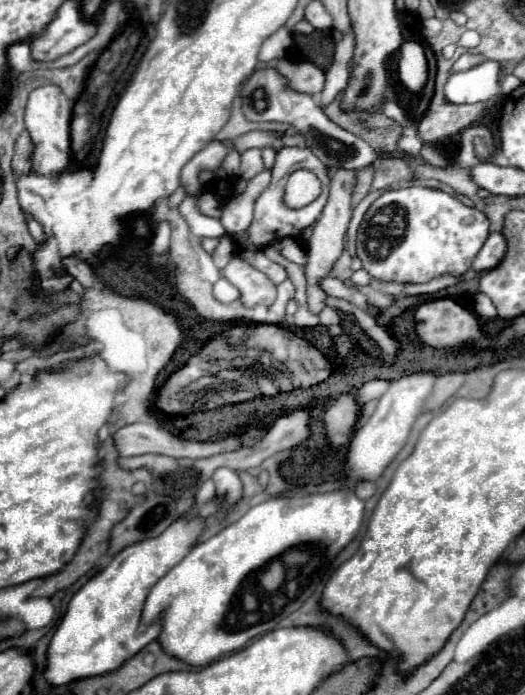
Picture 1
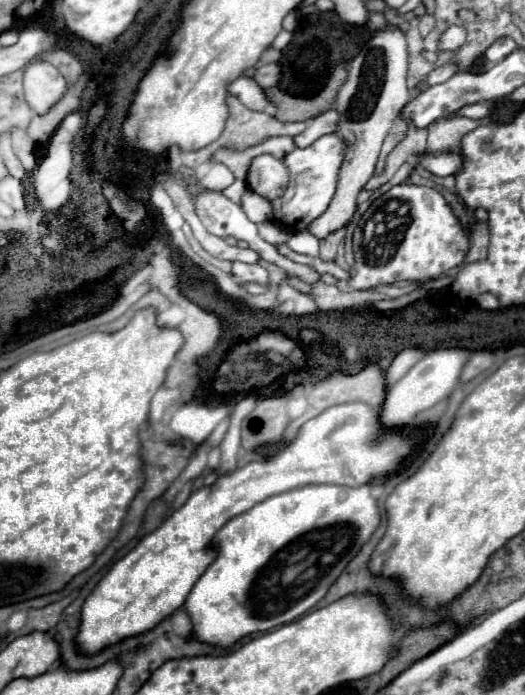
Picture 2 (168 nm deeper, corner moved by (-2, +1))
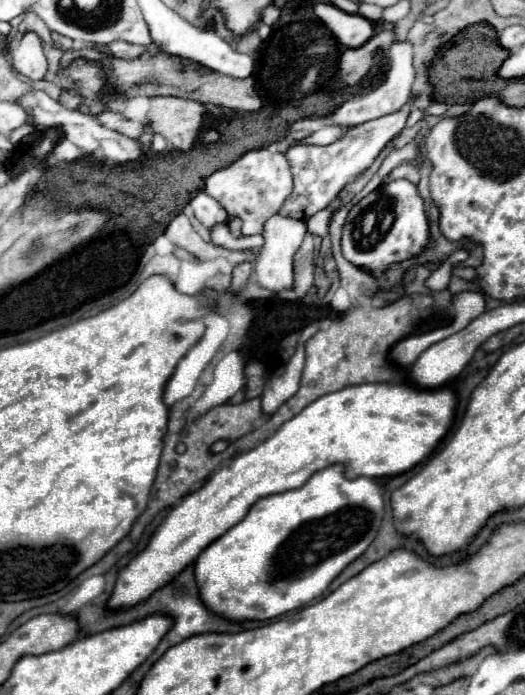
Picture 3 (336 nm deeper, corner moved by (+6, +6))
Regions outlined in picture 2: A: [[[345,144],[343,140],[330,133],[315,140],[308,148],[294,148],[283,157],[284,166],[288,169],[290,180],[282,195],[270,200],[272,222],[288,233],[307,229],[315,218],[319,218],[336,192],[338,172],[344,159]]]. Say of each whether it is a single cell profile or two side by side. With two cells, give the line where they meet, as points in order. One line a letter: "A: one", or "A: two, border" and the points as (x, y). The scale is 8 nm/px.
A: one

